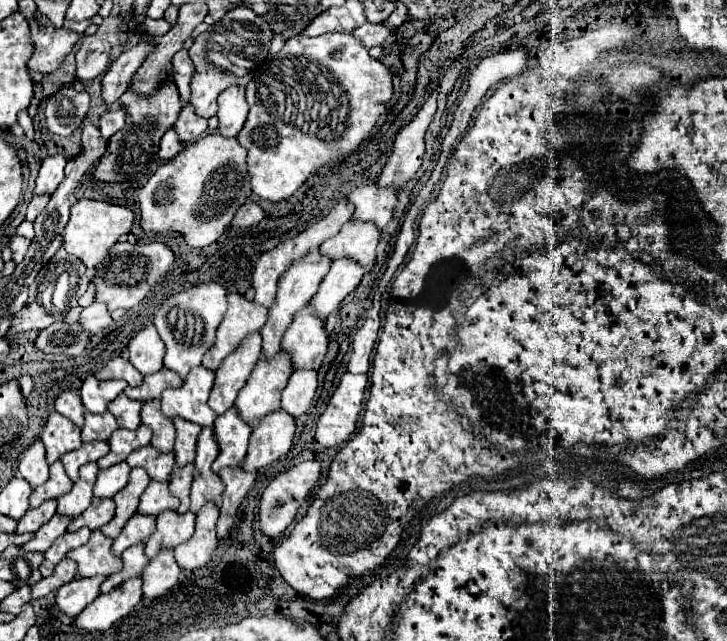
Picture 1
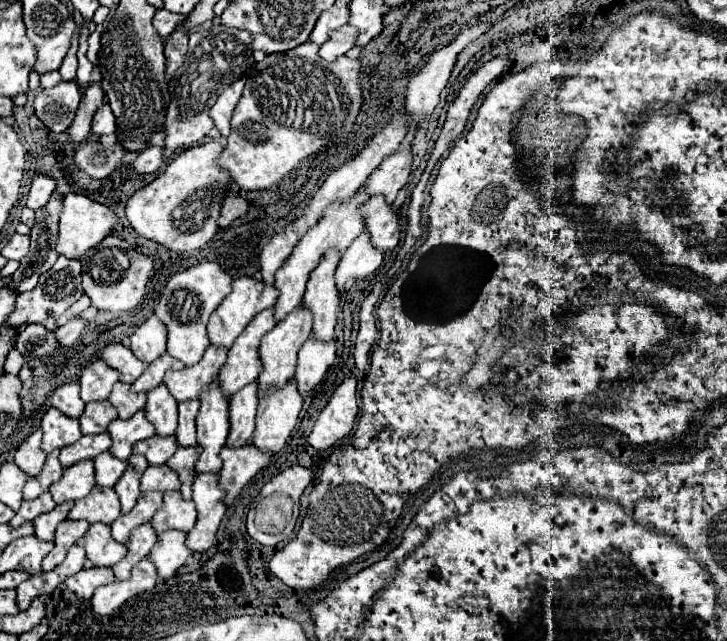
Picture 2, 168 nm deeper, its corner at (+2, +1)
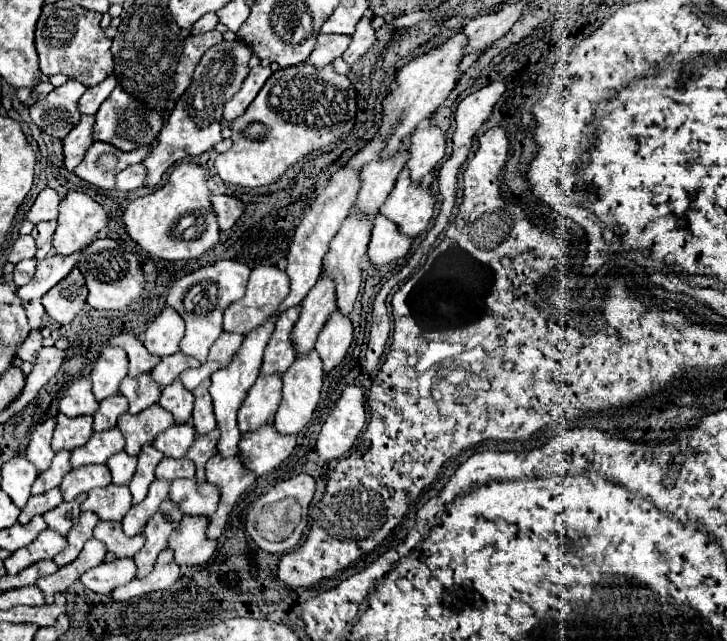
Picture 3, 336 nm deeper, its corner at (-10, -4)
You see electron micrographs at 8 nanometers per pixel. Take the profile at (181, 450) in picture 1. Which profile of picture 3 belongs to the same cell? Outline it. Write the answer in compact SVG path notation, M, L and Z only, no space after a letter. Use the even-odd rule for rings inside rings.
M202 382L192 394L196 398L194 402L194 412L192 412L192 424L198 434L208 434L210 430L216 428L216 418L212 412L212 398L208 394L210 382Z

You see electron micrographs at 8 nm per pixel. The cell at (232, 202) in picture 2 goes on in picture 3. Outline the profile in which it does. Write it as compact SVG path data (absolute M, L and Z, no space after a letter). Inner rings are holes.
M214 194L212 196L212 210L216 210L216 220L218 220L220 230L228 230L240 218L240 214L244 210L244 204L238 198L224 196L224 194Z

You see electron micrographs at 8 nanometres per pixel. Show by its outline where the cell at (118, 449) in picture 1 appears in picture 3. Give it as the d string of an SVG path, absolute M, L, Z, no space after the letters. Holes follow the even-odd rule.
M154 404L146 410L142 410L140 414L122 414L118 428L122 430L124 438L126 438L126 446L124 452L128 452L130 456L138 456L140 448L148 442L154 442L156 434L170 428L174 424L174 418L168 410L164 410L160 404Z

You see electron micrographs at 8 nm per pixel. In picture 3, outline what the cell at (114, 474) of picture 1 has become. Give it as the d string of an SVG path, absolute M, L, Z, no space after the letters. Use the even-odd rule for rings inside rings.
M126 452L114 454L108 458L108 468L112 472L112 482L114 484L128 484L136 472L136 456L130 456Z

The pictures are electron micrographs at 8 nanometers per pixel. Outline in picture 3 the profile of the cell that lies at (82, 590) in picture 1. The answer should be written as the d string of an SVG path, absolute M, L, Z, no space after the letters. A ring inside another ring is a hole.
M114 558L82 574L80 582L96 594L110 594L114 588L136 578L134 558Z

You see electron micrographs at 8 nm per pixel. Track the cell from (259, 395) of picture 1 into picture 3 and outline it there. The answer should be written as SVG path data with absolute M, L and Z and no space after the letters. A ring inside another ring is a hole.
M322 272L316 286L304 298L300 318L292 330L292 342L298 354L314 348L318 332L332 310L336 310L336 284Z

